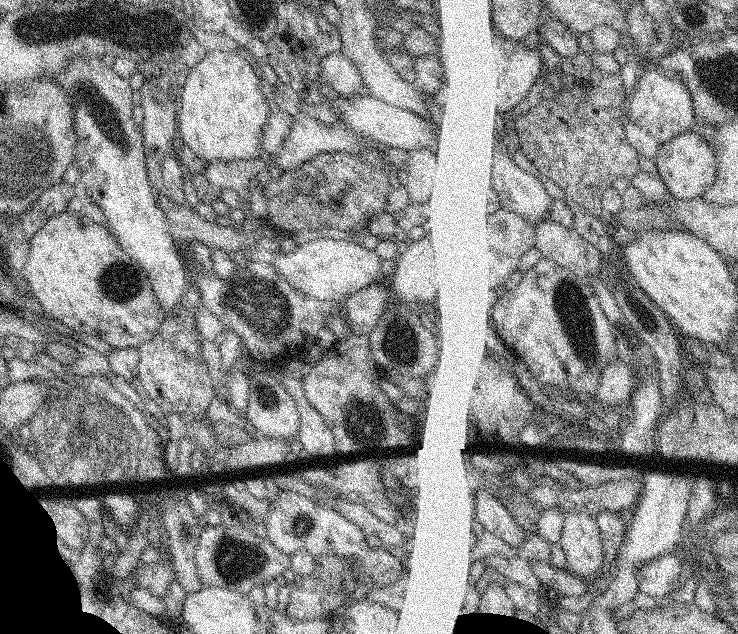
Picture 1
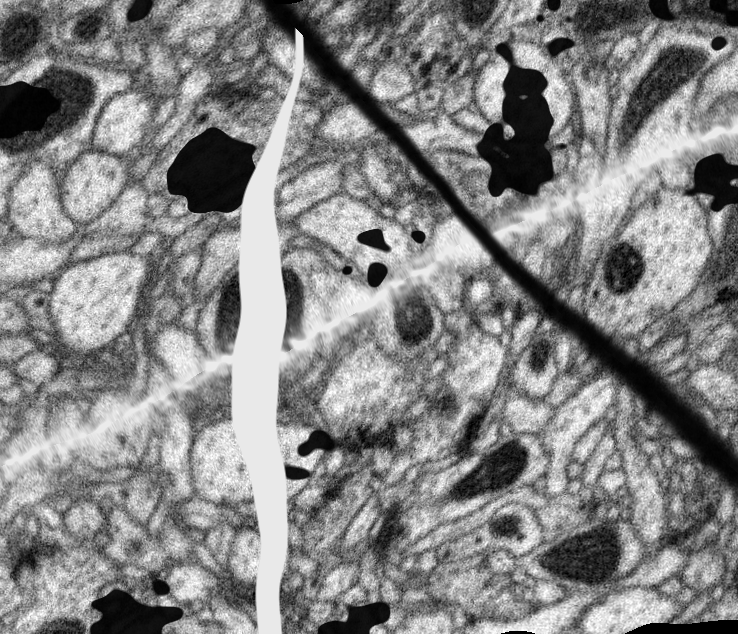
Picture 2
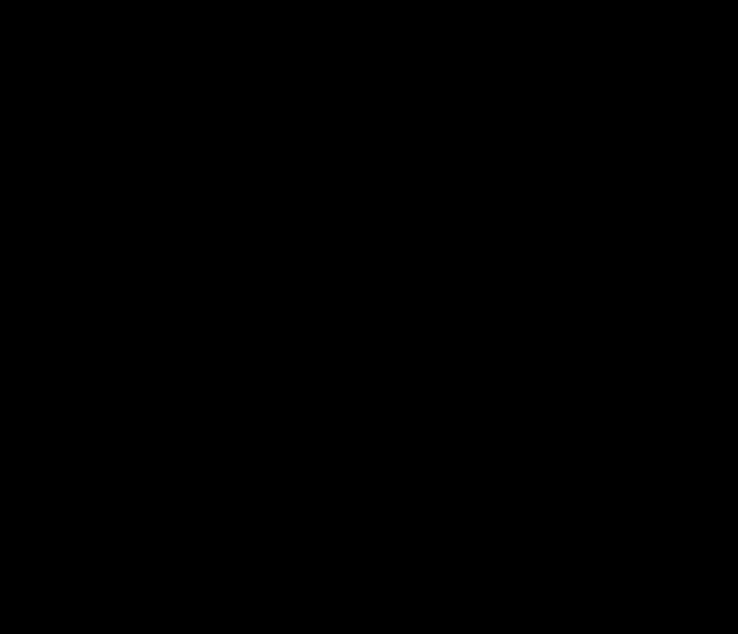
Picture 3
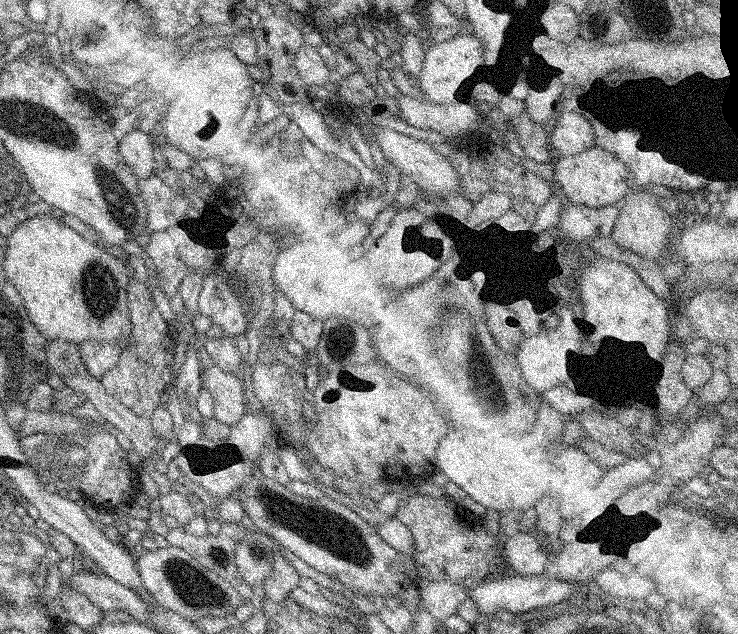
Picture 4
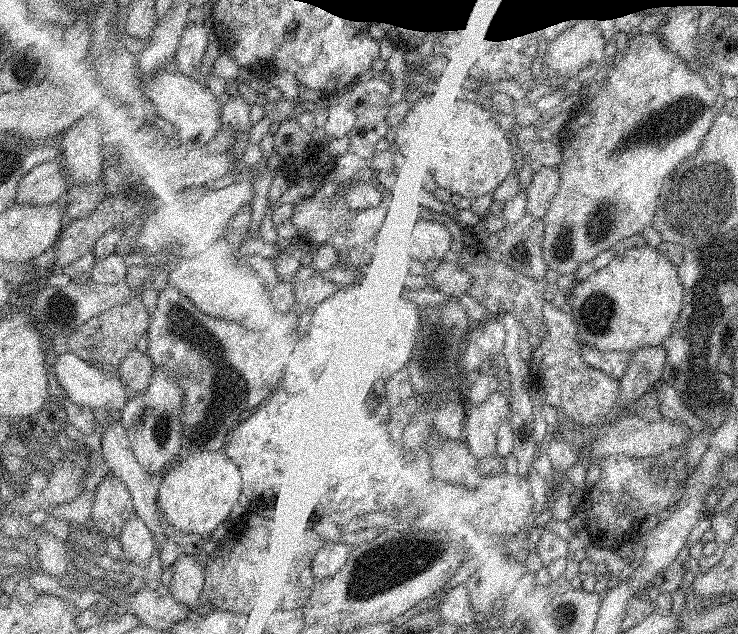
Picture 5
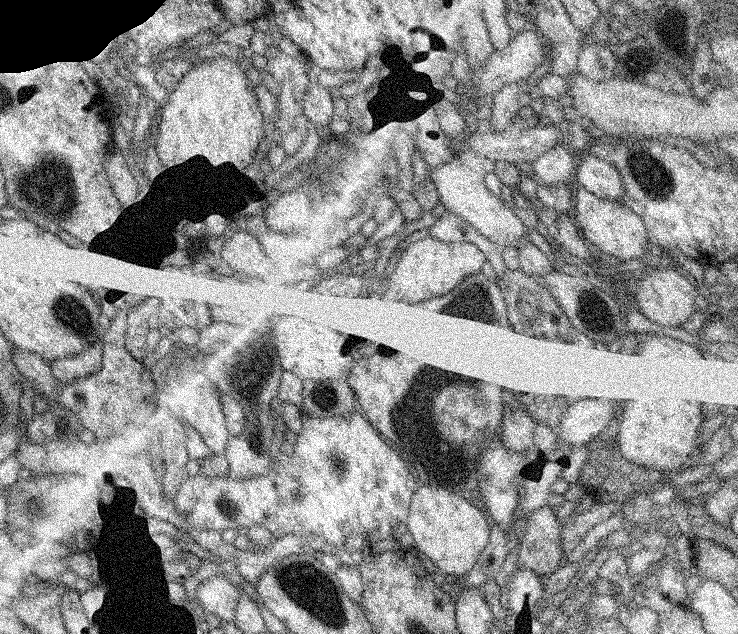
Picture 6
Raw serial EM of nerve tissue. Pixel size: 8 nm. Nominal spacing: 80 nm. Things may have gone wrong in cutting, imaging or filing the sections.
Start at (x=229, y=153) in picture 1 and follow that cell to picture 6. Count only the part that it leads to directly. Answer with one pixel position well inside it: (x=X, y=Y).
(x=208, y=126)

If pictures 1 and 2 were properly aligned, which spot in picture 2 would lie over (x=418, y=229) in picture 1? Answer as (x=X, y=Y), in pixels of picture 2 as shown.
(x=389, y=210)

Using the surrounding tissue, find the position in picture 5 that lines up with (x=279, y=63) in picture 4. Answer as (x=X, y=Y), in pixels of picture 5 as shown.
(x=375, y=121)

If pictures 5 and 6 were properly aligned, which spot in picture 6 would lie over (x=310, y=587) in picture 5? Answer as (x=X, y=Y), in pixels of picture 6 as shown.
(x=367, y=620)

